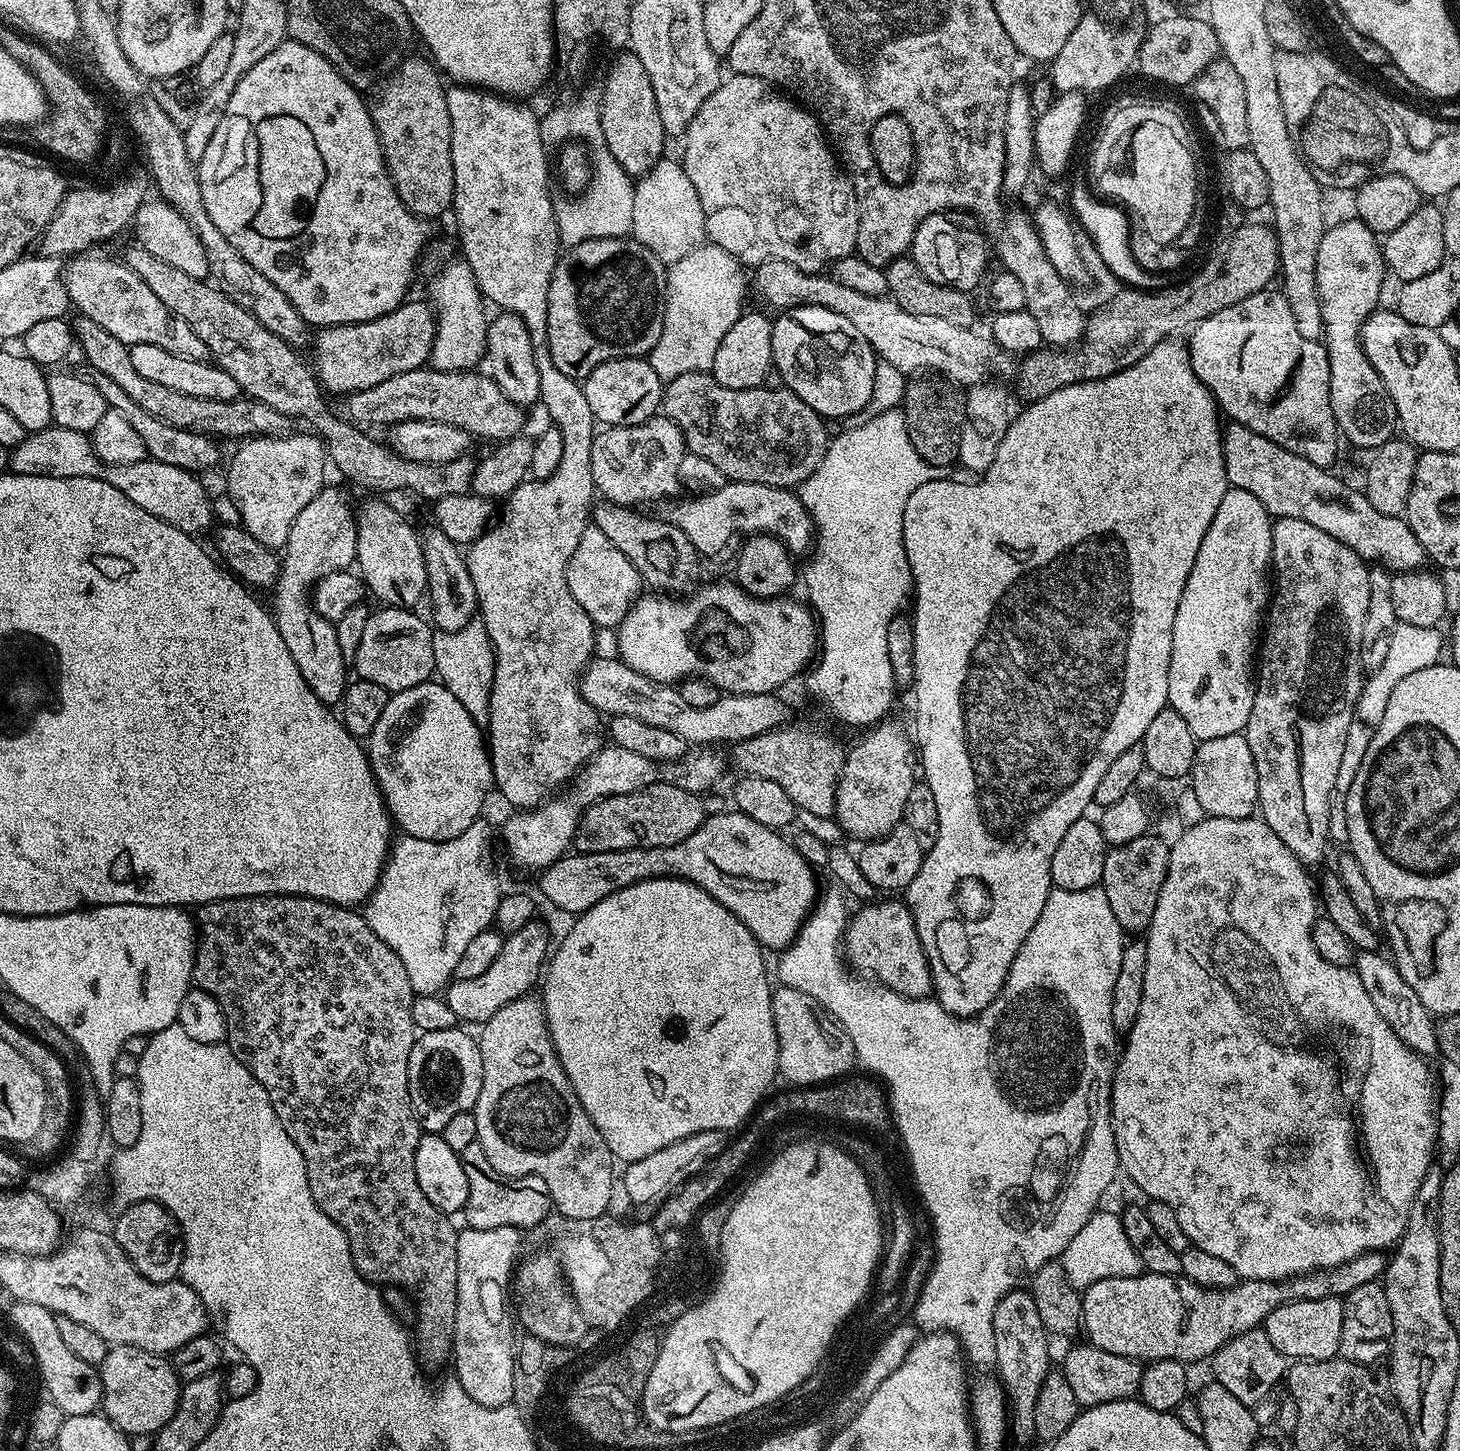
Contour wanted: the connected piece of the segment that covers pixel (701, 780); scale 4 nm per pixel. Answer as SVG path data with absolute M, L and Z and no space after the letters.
M615 746L601 747L600 751L584 765L584 771L576 777L567 790L547 799L537 808L516 810L504 824L504 840L508 843L508 852L516 864L524 868L543 870L558 862L573 847L576 838L576 827L584 809L589 808L595 800L618 794L630 794L646 786L657 783L674 783L687 792L704 794L720 778L724 762L716 750L700 750L681 757L671 764L661 767L657 761L642 758L634 750Z

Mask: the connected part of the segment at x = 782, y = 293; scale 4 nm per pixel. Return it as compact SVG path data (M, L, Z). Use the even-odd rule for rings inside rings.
M766 262L755 269L756 288L764 300L769 300L776 310L798 306L822 306L850 318L858 334L870 342L881 361L889 363L905 374L935 374L957 386L983 384L1003 360L1005 353L987 335L979 336L972 328L954 326L942 318L926 318L926 314L910 314L902 310L887 295L860 294L842 286L831 274L803 272L790 262Z

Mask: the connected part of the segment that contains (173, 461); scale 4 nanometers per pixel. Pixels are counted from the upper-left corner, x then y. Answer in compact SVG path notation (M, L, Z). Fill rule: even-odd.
M88 368L86 375L94 386L98 386L98 390L102 390L102 398L106 398L109 409L122 414L122 418L126 418L126 422L130 422L130 426L134 426L134 430L138 430L138 438L142 438L151 459L166 462L166 466L178 466L193 474L201 474L200 472L214 467L219 462L220 448L216 445L219 443L215 439L203 432L187 432L178 426L170 426L166 422L156 420L154 414L146 414L146 410L142 410L142 406L137 406L108 375L102 374L98 370Z

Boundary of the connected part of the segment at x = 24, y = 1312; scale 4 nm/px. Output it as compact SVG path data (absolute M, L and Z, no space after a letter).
M16 1302L11 1305L12 1323L20 1336L27 1341L36 1359L36 1368L39 1372L39 1383L46 1393L47 1399L52 1400L62 1410L65 1416L90 1414L101 1407L100 1373L97 1365L82 1362L66 1350L66 1342L62 1342L58 1330L57 1316L46 1306L38 1306L34 1302Z

